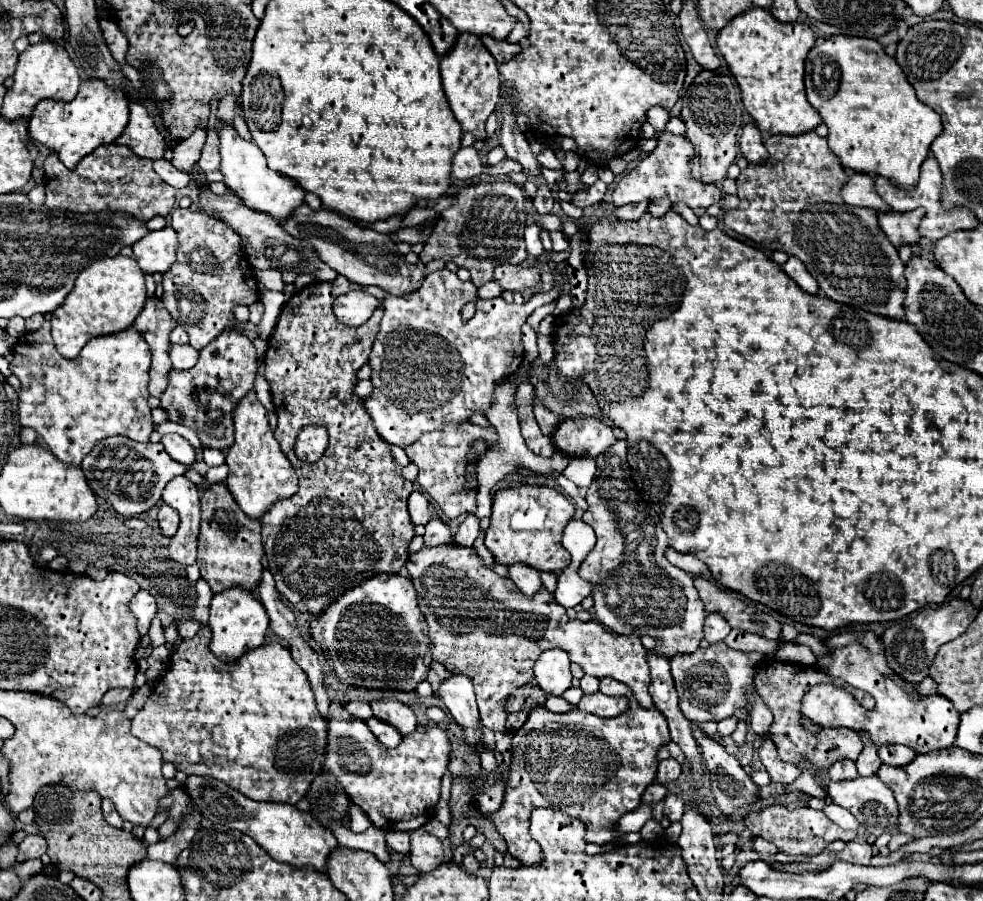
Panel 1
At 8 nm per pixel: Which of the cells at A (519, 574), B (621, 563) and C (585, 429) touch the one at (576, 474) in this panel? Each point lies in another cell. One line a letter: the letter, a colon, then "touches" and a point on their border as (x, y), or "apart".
A: apart
B: touches (594, 473)
C: touches (583, 457)

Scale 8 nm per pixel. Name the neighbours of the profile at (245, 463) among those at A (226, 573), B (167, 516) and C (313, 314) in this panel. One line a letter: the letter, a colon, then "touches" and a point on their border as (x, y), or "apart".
A: touches (238, 504)
B: apart
C: touches (294, 470)

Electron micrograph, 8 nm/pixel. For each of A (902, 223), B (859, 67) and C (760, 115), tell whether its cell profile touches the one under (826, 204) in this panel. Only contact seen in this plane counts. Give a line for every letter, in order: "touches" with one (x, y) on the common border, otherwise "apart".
A: touches (883, 231)
B: touches (836, 155)
C: touches (790, 134)

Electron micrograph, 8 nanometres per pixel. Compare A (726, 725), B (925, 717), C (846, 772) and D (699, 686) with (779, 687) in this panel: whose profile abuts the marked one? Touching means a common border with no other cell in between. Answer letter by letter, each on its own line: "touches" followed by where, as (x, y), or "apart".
A: apart
B: touches (821, 672)
C: touches (839, 760)
D: touches (755, 674)

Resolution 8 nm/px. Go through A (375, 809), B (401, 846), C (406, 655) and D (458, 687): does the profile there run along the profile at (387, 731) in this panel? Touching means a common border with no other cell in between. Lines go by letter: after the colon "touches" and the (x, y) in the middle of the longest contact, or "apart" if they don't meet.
A: touches (378, 738)
B: apart
C: apart
D: apart

